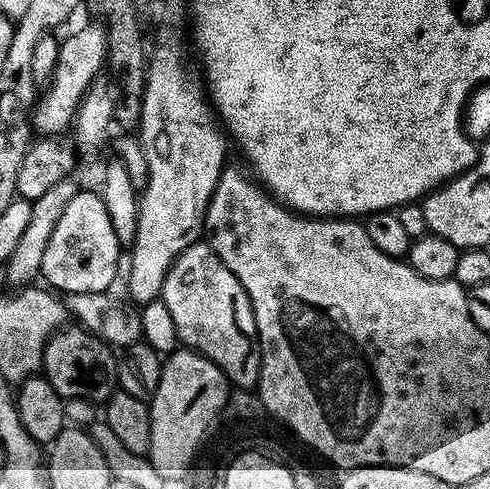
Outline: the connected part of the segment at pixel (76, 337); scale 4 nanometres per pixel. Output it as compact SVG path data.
M78 326L64 327L48 340L43 351L42 371L64 401L99 400L105 402L117 388L117 356L112 345L97 339Z

